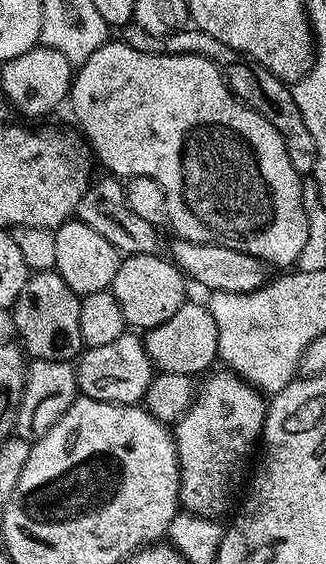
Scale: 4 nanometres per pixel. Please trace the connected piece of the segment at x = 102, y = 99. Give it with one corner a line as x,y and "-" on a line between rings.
109,41
103,43
86,62
79,64
75,72
72,89
70,92
70,107
72,103
72,115
76,118
79,134
86,140
91,154
100,158
104,167
109,167
113,176
127,181
134,177
150,177
162,185
168,202
168,223
176,230
175,234
181,239
189,239
195,243
213,243
214,245
226,245
226,249
238,249
242,253
248,253
258,257
273,268
288,269
293,266
302,253
302,245
306,245
306,233
308,222
304,212
304,183
302,177
294,169
290,161
290,153
286,149
286,141
266,117
254,109
250,109
228,88
221,68
214,66
212,62
201,55
155,55
154,53
142,53
138,49
130,49
123,41

